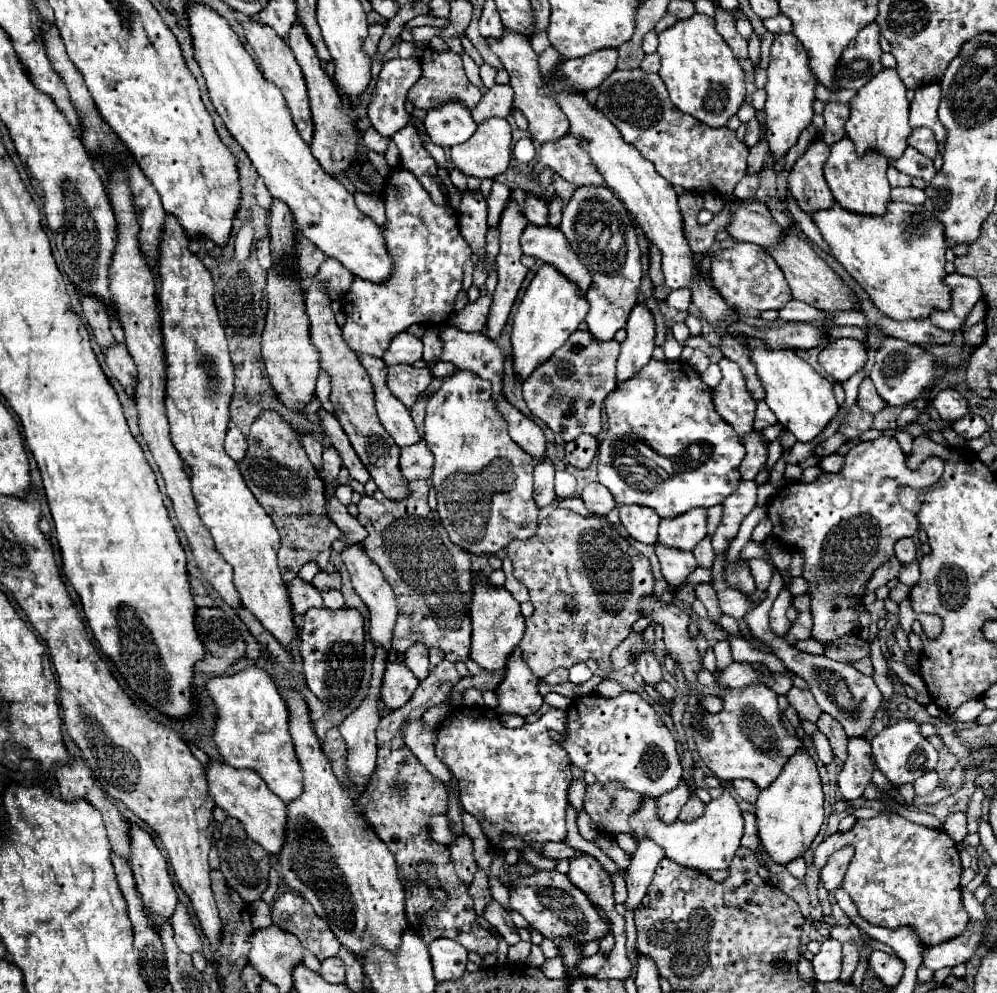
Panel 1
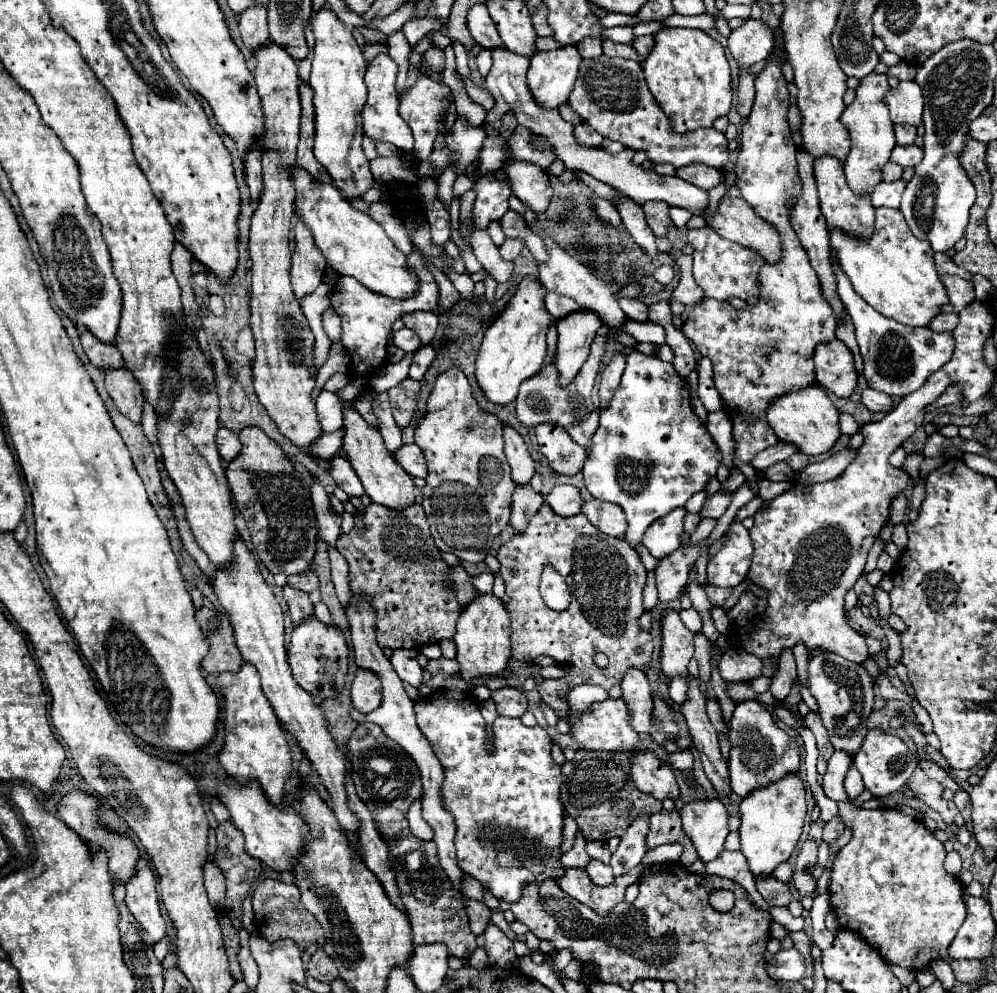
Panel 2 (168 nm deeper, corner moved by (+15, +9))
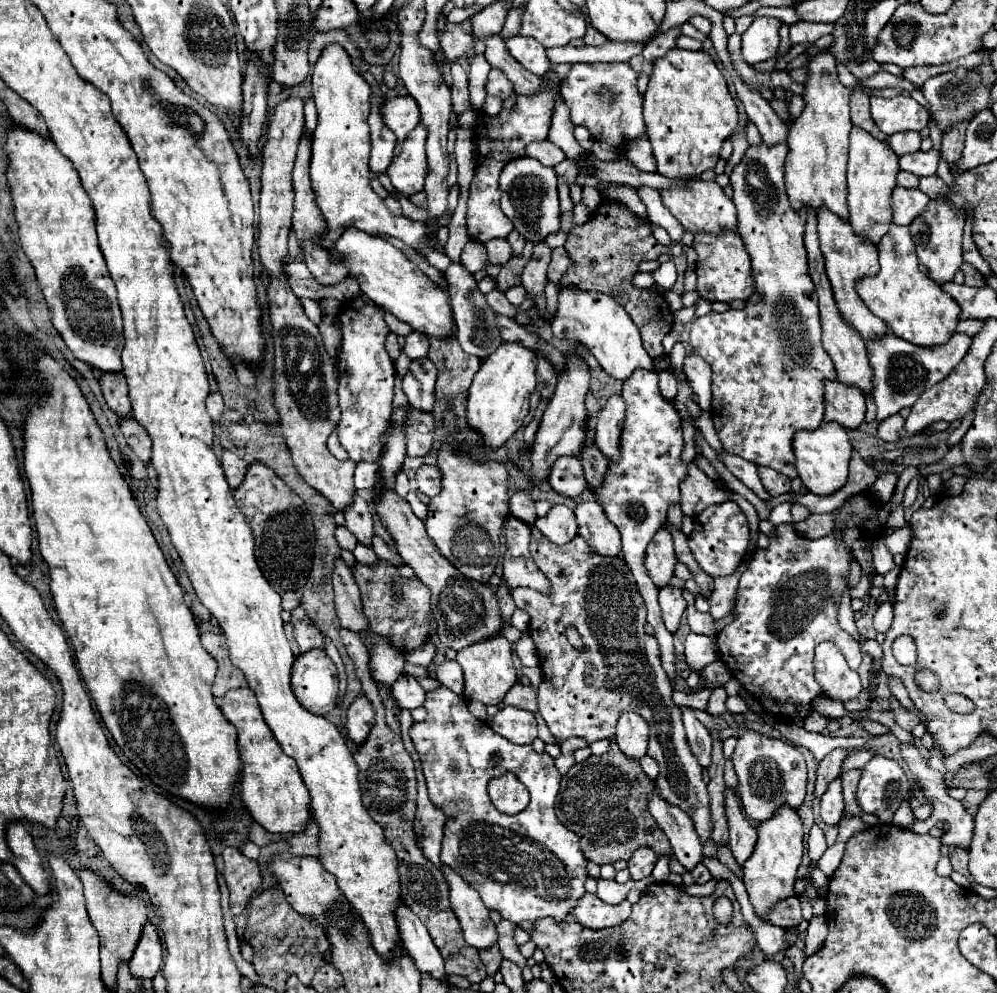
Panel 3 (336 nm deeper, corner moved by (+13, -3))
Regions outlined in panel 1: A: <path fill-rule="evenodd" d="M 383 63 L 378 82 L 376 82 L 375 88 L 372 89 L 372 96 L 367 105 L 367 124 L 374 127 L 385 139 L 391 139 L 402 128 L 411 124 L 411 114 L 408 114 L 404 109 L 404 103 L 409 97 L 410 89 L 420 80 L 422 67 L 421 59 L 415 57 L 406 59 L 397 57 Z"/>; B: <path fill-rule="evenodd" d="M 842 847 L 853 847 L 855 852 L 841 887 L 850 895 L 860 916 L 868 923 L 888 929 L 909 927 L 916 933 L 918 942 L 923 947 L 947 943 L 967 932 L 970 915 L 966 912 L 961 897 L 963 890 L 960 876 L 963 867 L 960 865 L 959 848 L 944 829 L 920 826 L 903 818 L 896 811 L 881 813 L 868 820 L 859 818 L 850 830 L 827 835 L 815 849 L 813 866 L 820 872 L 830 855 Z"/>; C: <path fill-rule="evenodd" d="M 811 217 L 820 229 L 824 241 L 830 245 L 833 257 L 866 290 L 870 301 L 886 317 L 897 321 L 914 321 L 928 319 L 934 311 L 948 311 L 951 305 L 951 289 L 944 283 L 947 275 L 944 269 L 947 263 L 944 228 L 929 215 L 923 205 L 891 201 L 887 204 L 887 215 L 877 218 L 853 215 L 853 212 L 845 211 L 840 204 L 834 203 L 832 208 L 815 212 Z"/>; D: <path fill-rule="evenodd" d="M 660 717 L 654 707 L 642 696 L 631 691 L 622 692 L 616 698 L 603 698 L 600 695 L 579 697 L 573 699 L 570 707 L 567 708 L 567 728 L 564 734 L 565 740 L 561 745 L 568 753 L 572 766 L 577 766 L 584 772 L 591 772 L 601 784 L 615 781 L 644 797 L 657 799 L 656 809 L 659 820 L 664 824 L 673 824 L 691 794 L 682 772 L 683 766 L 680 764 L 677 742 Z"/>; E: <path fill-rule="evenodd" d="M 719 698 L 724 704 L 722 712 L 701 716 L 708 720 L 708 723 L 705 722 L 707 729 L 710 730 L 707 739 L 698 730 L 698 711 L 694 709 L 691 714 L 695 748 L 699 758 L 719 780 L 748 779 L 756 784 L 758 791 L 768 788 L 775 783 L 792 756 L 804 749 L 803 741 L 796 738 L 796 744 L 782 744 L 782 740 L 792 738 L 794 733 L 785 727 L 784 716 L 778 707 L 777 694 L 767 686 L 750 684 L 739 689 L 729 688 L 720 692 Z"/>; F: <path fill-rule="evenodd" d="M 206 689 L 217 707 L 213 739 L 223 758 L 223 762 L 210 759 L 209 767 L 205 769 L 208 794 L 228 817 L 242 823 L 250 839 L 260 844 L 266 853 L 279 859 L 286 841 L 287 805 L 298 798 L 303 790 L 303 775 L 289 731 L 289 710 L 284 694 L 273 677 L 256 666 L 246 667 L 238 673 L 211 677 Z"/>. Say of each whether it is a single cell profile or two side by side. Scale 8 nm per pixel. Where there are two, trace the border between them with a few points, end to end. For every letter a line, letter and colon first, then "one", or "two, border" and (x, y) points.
A: one
B: one
C: one
D: two, border (684, 778), (675, 787), (666, 791), (657, 799)
E: one
F: two, border (223, 762), (236, 768), (252, 770), (286, 805)

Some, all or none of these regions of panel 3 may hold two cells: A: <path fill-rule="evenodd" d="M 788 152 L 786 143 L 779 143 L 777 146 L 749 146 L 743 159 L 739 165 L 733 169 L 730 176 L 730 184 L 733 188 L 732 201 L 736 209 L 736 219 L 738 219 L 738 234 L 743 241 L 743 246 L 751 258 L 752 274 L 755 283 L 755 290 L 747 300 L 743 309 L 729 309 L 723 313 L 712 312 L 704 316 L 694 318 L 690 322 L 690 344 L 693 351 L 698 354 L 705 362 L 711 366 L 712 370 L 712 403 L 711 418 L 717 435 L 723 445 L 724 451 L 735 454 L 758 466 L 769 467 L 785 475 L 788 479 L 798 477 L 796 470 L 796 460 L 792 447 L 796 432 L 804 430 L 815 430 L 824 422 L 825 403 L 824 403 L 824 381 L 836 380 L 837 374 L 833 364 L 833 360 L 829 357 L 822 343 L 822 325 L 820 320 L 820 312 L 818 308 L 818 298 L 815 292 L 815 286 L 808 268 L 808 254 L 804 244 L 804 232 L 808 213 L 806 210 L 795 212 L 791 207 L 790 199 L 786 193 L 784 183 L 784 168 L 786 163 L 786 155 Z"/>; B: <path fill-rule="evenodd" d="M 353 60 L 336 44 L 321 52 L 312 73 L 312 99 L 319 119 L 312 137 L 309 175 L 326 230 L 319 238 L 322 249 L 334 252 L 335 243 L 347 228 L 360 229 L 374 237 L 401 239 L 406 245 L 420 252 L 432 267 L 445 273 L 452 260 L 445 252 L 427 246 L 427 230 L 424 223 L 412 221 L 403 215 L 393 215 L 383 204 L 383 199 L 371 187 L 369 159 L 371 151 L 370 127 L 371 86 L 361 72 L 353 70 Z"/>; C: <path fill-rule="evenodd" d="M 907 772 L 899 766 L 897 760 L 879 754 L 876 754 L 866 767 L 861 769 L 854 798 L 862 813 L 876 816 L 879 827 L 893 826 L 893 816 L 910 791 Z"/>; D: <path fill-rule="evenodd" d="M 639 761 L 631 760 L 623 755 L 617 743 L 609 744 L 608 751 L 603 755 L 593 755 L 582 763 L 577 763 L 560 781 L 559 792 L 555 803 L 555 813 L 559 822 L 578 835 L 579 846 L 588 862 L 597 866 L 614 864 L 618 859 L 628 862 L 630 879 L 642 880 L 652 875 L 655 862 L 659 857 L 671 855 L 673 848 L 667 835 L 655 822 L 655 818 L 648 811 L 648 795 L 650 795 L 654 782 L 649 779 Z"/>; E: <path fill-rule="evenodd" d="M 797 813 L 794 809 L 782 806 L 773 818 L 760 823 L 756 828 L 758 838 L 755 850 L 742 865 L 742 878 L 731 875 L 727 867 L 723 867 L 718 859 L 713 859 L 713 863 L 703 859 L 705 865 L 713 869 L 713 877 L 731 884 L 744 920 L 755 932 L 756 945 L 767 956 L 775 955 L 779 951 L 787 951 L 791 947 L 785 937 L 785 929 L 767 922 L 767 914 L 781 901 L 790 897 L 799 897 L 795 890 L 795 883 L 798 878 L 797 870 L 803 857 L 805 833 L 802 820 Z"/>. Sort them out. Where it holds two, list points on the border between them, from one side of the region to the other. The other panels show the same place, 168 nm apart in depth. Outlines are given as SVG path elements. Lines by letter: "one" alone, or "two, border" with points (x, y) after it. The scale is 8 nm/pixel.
A: one
B: one
C: one
D: two, border (658, 857), (647, 846), (641, 846), (631, 855), (628, 861)
E: two, border (742, 878), (752, 910), (766, 922)

